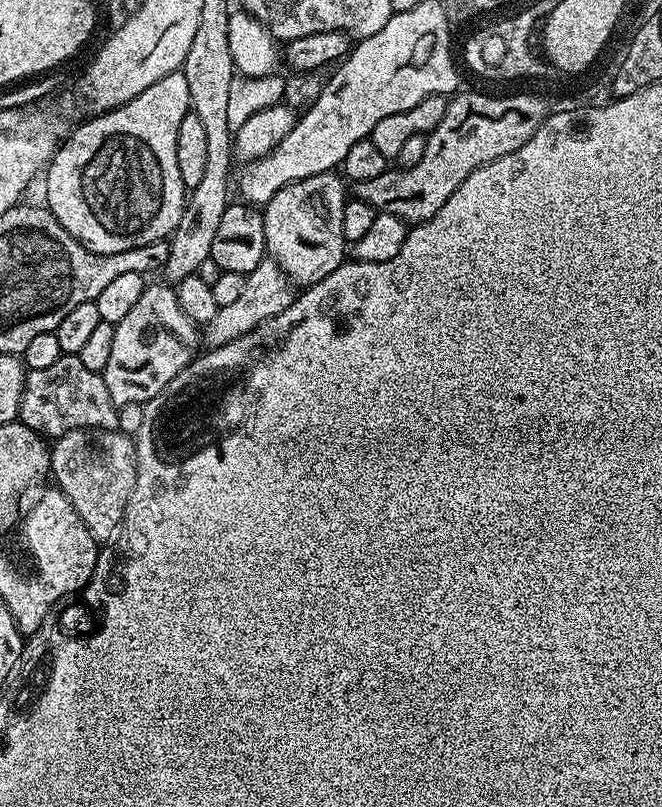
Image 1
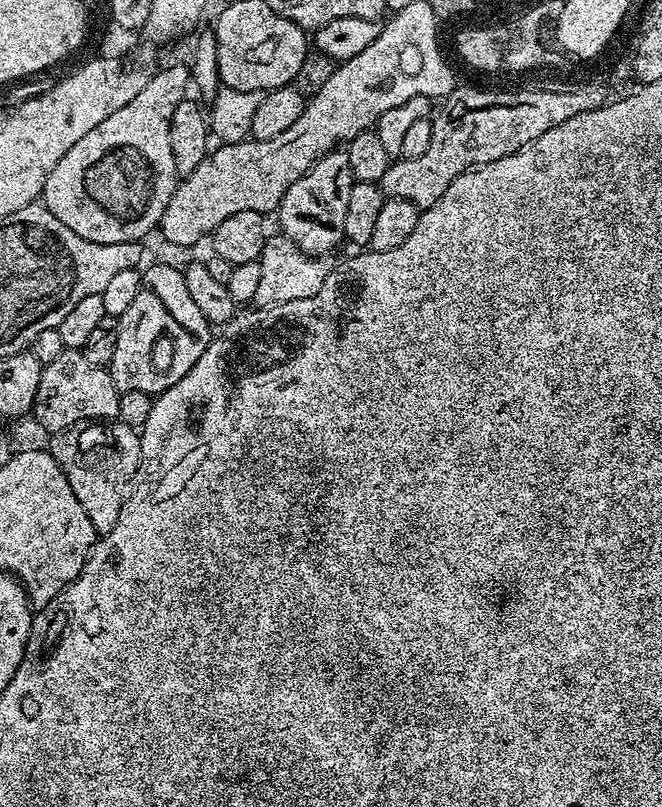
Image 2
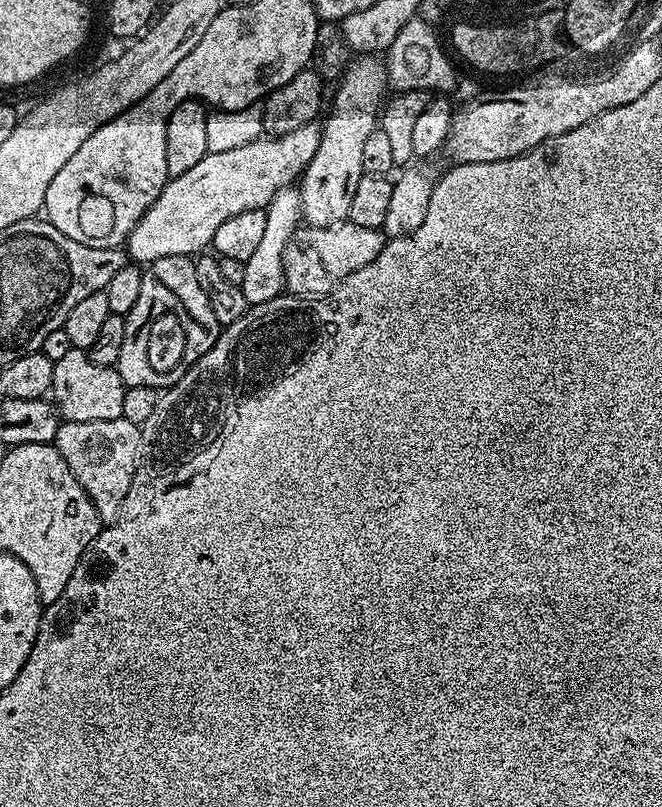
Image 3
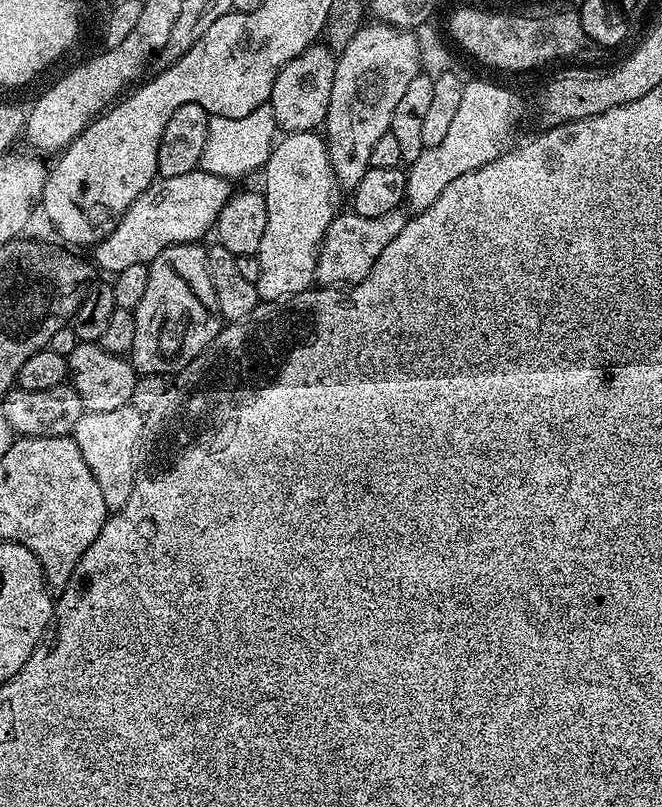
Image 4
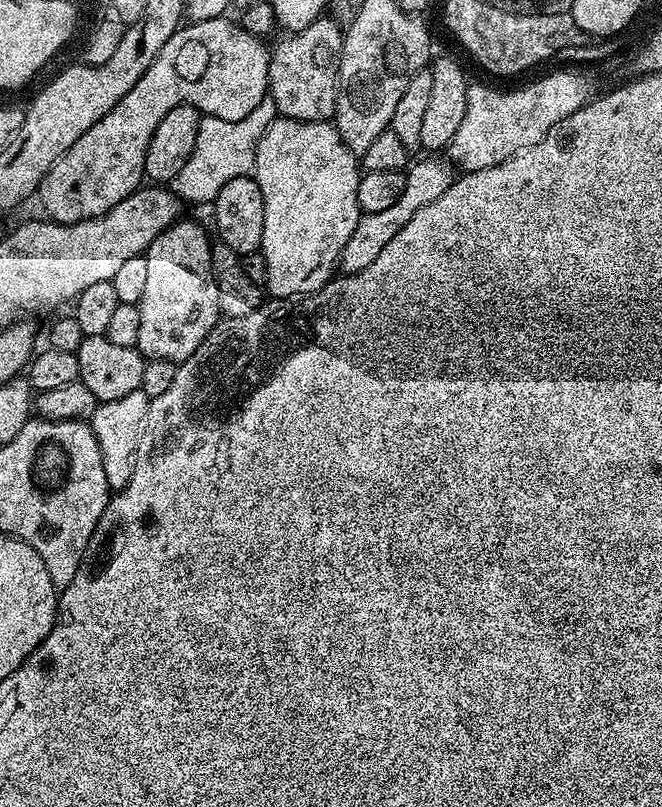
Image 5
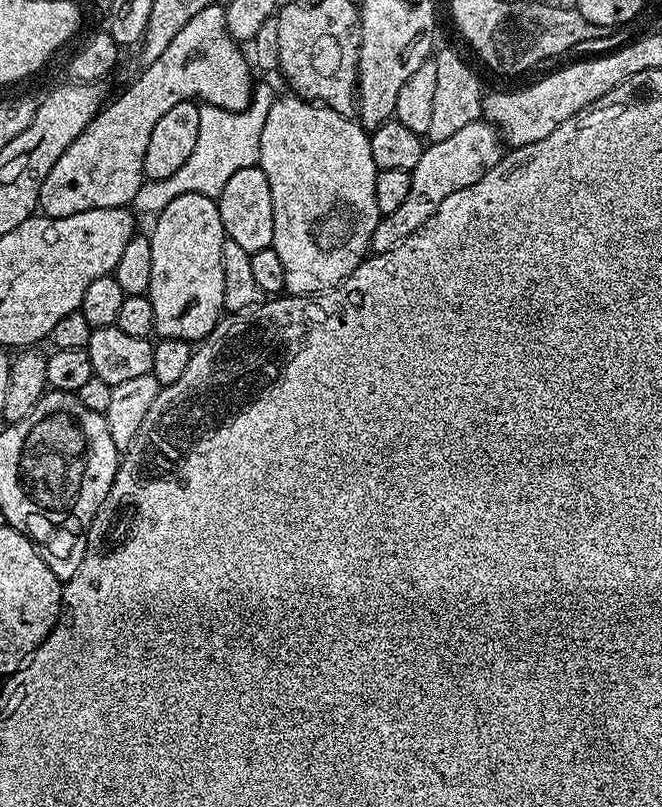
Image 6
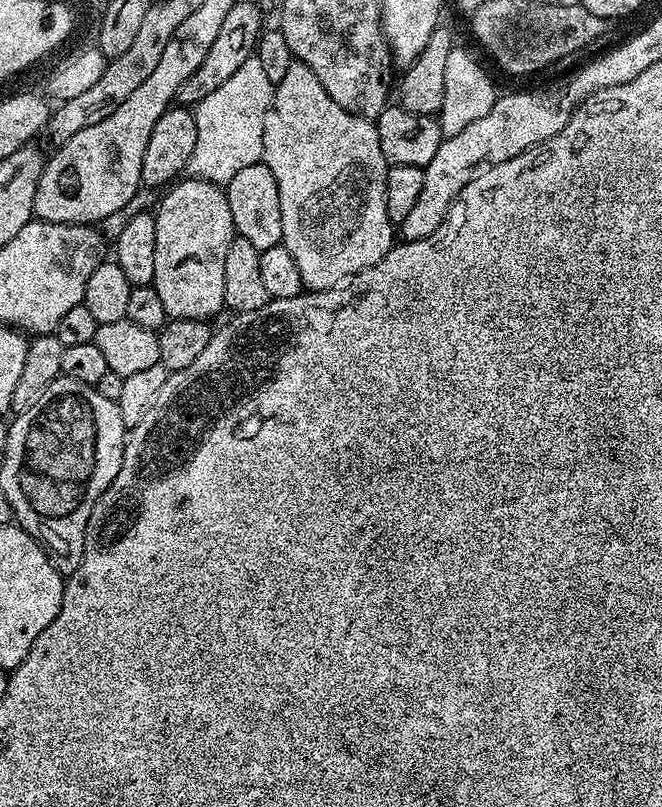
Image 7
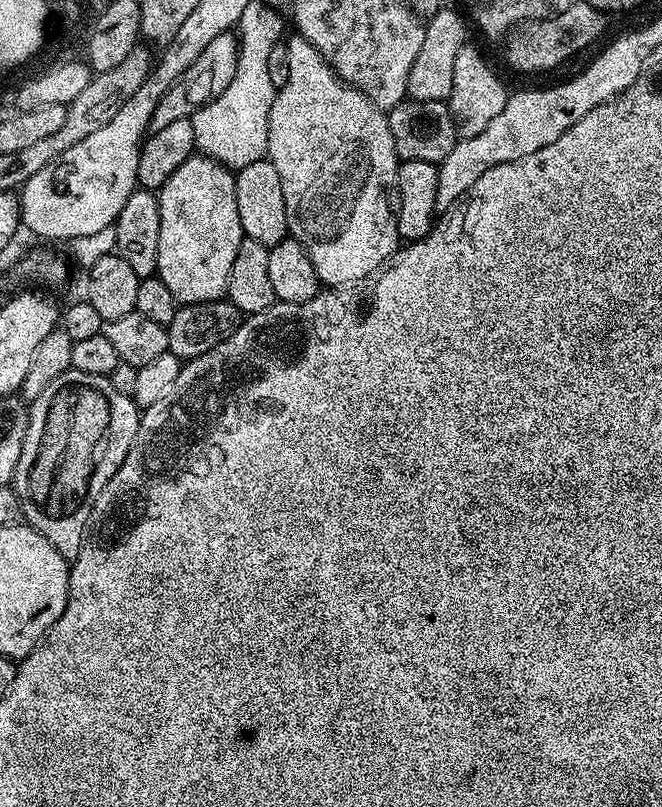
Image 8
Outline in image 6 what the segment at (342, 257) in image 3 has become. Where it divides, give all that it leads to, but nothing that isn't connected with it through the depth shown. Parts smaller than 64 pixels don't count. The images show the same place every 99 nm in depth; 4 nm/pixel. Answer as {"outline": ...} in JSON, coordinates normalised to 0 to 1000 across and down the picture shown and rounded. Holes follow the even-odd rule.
{"outline":[[[727,146],[710,151],[710,156],[692,161],[680,171],[668,171],[668,176],[651,176],[642,182],[637,196],[631,196],[631,206],[621,211],[619,240],[613,240],[613,250],[595,260],[595,265],[574,271],[565,285],[560,311],[563,314],[595,310],[595,305],[619,295],[648,270],[659,266],[662,255],[686,240],[686,235],[698,235],[704,230],[716,230],[728,216],[734,216],[752,202],[758,192],[758,170],[745,155]]]}

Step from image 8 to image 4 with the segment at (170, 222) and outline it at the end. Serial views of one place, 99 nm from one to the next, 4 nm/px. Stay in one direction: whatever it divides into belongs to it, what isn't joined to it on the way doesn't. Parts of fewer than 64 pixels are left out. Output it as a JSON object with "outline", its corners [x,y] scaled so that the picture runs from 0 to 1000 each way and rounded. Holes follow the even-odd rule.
{"outline":[[[298,300],[248,307],[224,328],[221,364],[215,364],[215,374],[208,374],[202,385],[202,429],[196,445],[207,462],[254,468],[299,444],[335,405],[317,335],[311,335],[310,304]]]}

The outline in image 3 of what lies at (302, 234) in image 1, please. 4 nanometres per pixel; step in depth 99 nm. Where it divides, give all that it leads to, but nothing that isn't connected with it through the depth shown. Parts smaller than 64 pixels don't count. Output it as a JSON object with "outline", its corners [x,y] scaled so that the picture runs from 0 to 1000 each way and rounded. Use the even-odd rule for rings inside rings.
{"outline":[[[562,67],[539,68],[506,105],[509,109],[508,120],[502,124],[502,140],[495,150],[486,154],[480,186],[458,208],[450,223],[453,265],[461,279],[495,283],[526,271],[529,244],[541,232],[541,221],[550,217],[547,180],[554,167],[571,157],[571,145],[582,123],[583,104],[577,98],[577,79],[568,74],[573,73]]]}

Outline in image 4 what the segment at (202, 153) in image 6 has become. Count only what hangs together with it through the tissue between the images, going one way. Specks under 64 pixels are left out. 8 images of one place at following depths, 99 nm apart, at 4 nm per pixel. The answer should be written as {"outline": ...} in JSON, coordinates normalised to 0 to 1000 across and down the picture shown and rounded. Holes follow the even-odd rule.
{"outline":[[[409,128],[399,129],[390,136],[372,141],[372,146],[319,145],[314,150],[311,181],[305,186],[301,212],[352,221],[350,218],[369,218],[385,208],[387,212],[397,209],[418,169],[420,160],[414,151]]]}

